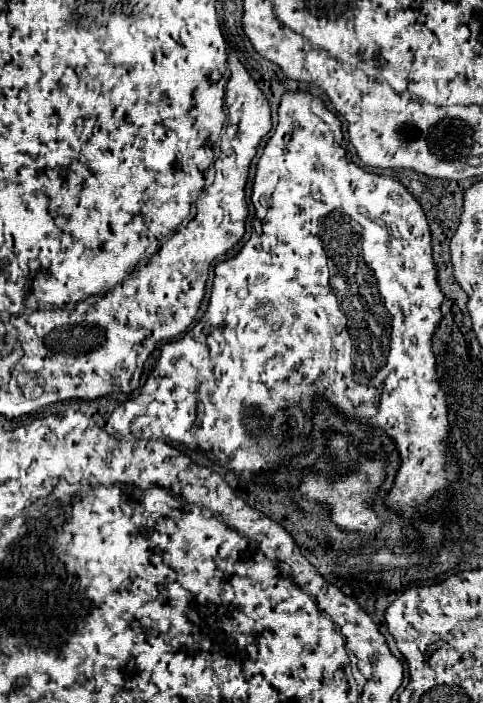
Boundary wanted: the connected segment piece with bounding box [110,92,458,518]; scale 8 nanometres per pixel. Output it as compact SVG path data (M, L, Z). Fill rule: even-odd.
M306 92L282 96L277 128L257 164L251 201L256 217L262 221L262 234L252 234L234 258L216 264L212 302L202 320L180 340L160 348L154 374L146 378L136 398L112 412L112 428L122 436L146 430L206 454L222 452L230 460L224 466L236 470L244 482L250 482L262 472L276 468L268 466L268 458L260 456L258 446L246 436L244 410L252 404L260 406L268 420L278 410L292 406L302 406L306 414L312 414L312 398L322 394L344 416L370 422L394 438L402 464L386 504L412 518L426 502L426 488L440 490L458 478L452 456L444 452L448 410L442 388L436 382L432 354L432 332L442 318L440 304L444 296L436 282L430 230L420 204L398 180L356 166L344 148L340 120L320 98L312 98ZM264 194L270 196L268 208L259 205ZM326 248L336 248L336 294L330 284L332 272Z

